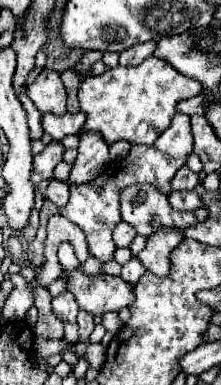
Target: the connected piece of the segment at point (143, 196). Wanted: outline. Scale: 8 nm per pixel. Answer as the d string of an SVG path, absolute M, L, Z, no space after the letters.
M151 184L127 186L121 194L121 216L129 222L139 236L149 238L159 228L191 228L199 220L195 214L183 214L175 210L167 196L155 190Z

